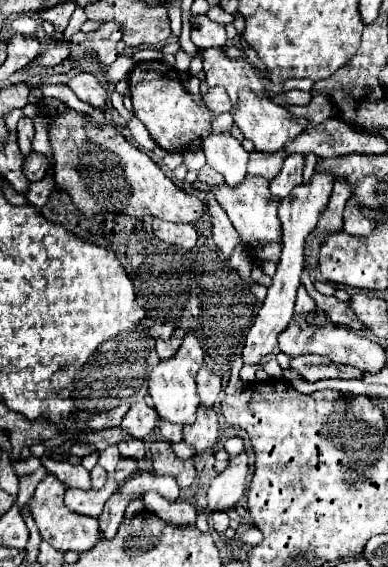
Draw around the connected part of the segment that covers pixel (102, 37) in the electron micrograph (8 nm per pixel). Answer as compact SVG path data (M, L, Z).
M113 21L105 22L95 32L77 32L73 44L87 48L101 68L107 68L115 62L115 44L122 39L121 26Z

